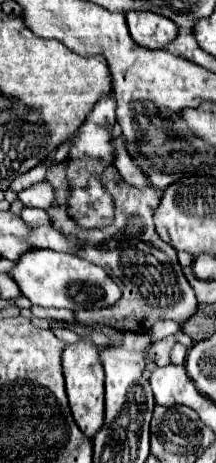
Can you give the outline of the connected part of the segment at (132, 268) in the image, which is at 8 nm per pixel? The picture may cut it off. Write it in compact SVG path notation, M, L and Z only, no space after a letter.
M64 159L62 163L52 165L48 171L46 179L54 183L54 189L58 191L58 199L54 201L54 207L48 209L48 215L60 233L82 239L84 249L80 251L80 257L100 265L122 289L122 299L116 303L116 307L78 311L76 321L84 325L104 323L112 325L114 329L132 333L146 333L150 323L154 323L156 319L174 319L176 323L188 321L188 317L192 317L198 311L198 301L194 289L190 287L182 273L182 267L176 259L176 251L168 243L164 243L154 229L152 215L160 203L160 193L152 187L148 189L130 187L110 165L100 175L100 183L114 199L114 219L110 225L102 229L82 229L66 211L66 199L70 197L70 181L66 177L68 163L70 161Z

